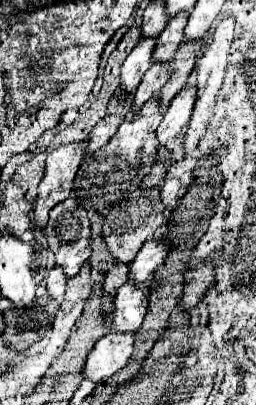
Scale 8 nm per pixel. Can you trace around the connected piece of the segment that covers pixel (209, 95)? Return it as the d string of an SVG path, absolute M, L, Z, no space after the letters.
M233 18L229 20L223 20L217 24L215 28L215 34L213 34L213 42L211 46L205 50L199 66L197 66L197 100L195 100L195 106L193 106L193 114L191 114L191 120L189 120L189 126L187 126L187 132L185 132L185 142L183 142L183 152L189 154L193 148L197 148L199 140L203 138L203 134L207 132L207 126L209 126L209 120L213 116L213 108L215 108L215 100L217 100L217 94L219 94L219 88L221 88L221 82L225 78L225 72L227 72L227 54L229 54L229 46L233 42Z

